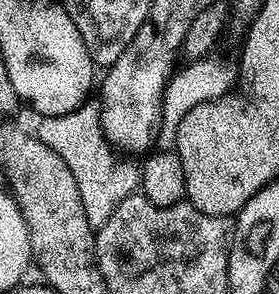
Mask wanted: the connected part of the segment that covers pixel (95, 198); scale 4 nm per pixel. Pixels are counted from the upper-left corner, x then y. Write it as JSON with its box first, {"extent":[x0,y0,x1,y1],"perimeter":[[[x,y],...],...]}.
{"extent":[37,101,139,229],"perimeter":[[[86,101],[68,114],[43,116],[38,122],[37,138],[66,162],[74,181],[78,181],[78,192],[81,193],[82,207],[89,225],[94,229],[100,228],[112,216],[117,205],[139,188],[139,170],[113,159],[114,153],[110,147],[102,149],[106,139],[100,128],[100,109],[95,102]]]}

